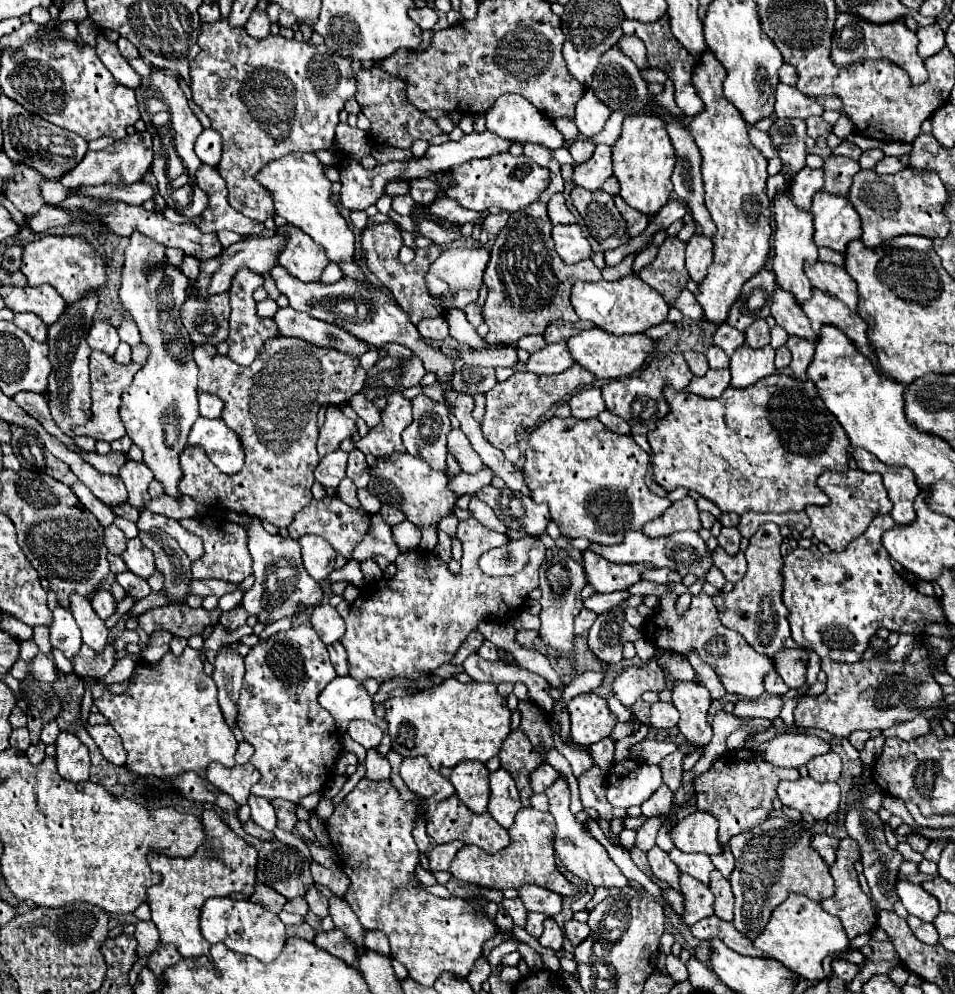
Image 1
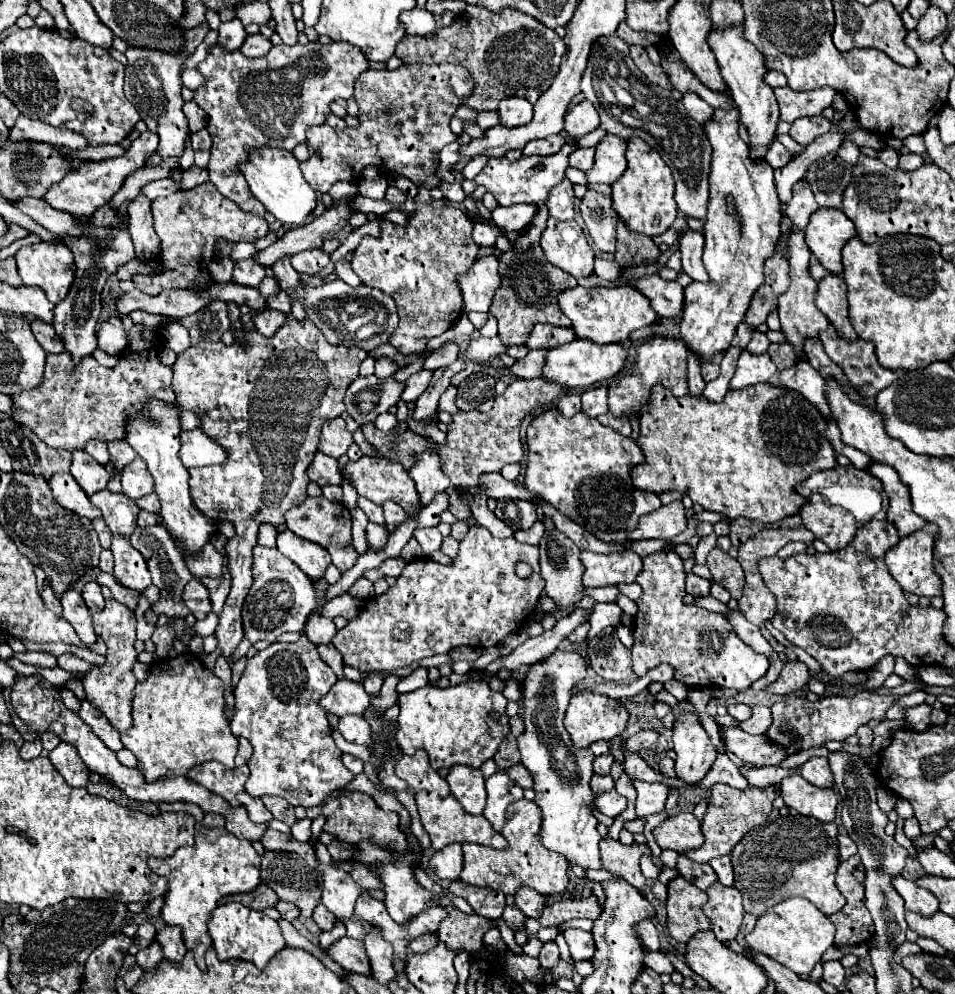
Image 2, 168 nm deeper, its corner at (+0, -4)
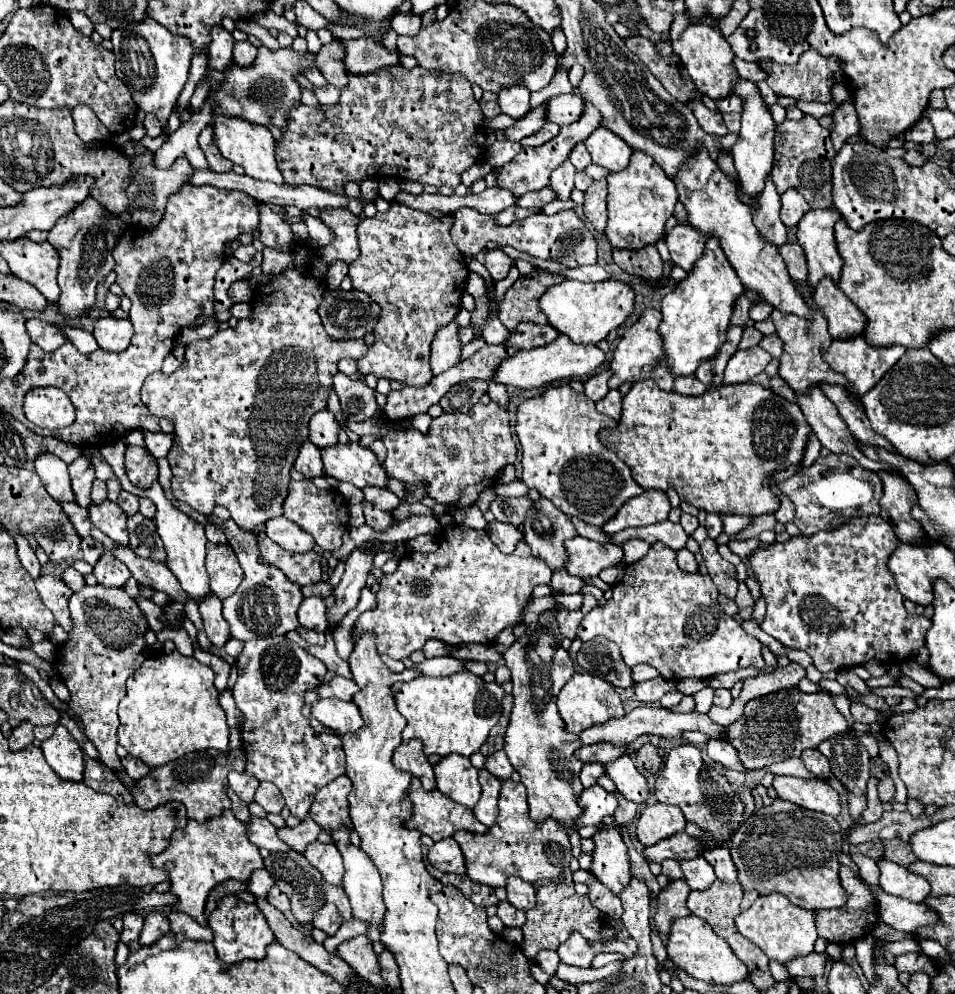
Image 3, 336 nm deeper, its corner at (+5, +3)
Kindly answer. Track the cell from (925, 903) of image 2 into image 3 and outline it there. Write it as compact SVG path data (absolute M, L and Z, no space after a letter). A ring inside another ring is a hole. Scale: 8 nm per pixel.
M876 859L876 863L880 867L880 887L886 893L914 903L920 903L930 895L930 883L924 877L888 859Z

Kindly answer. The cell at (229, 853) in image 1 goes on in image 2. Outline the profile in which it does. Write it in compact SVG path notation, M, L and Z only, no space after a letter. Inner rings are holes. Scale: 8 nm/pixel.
M205 814L201 822L195 824L195 846L185 846L175 850L169 858L149 858L149 868L169 880L169 890L161 908L161 918L167 926L179 926L183 932L183 942L189 952L193 952L195 962L205 970L205 952L211 946L211 936L207 934L207 920L217 906L217 902L227 894L253 892L259 880L261 856L251 846L249 840L241 840L225 830L225 818L221 814Z

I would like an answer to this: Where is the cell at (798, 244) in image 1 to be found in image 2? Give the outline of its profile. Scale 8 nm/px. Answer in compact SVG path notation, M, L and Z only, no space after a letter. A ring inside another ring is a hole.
M793 226L791 234L789 234L789 242L787 242L787 260L789 260L791 284L789 284L787 292L783 292L779 296L777 312L779 312L779 318L781 318L781 330L783 330L785 338L787 338L787 342L791 342L795 346L797 358L803 356L803 352L801 352L803 340L805 338L817 338L817 334L829 326L829 320L825 318L825 314L813 302L815 300L817 282L809 274L809 258L811 258L811 250L805 244L805 234L797 226Z

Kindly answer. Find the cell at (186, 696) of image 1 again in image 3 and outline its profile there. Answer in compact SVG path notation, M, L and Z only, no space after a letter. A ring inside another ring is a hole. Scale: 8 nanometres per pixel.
M156 653L148 657L128 679L128 695L120 701L118 739L120 745L134 757L142 759L148 767L158 767L168 761L180 759L190 751L218 749L228 751L228 725L224 709L218 703L218 691L214 687L214 673L194 657L182 657L180 653Z

